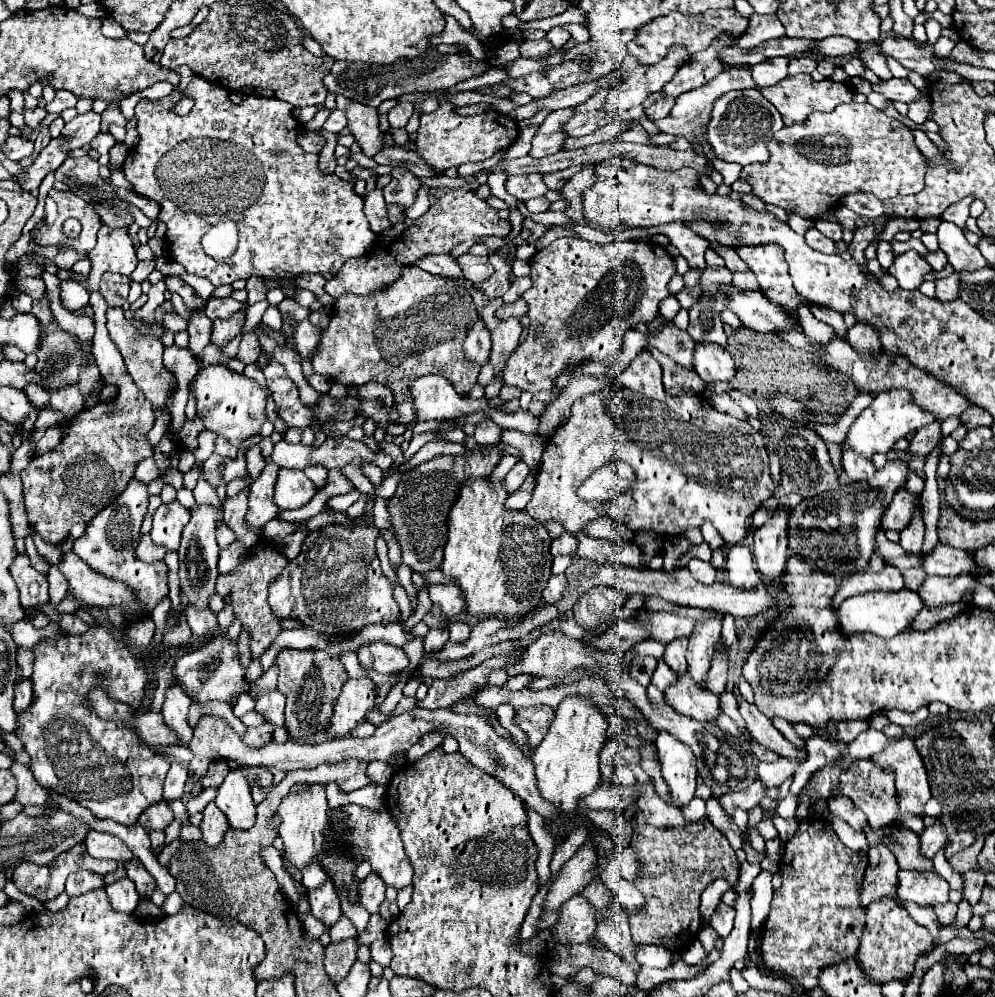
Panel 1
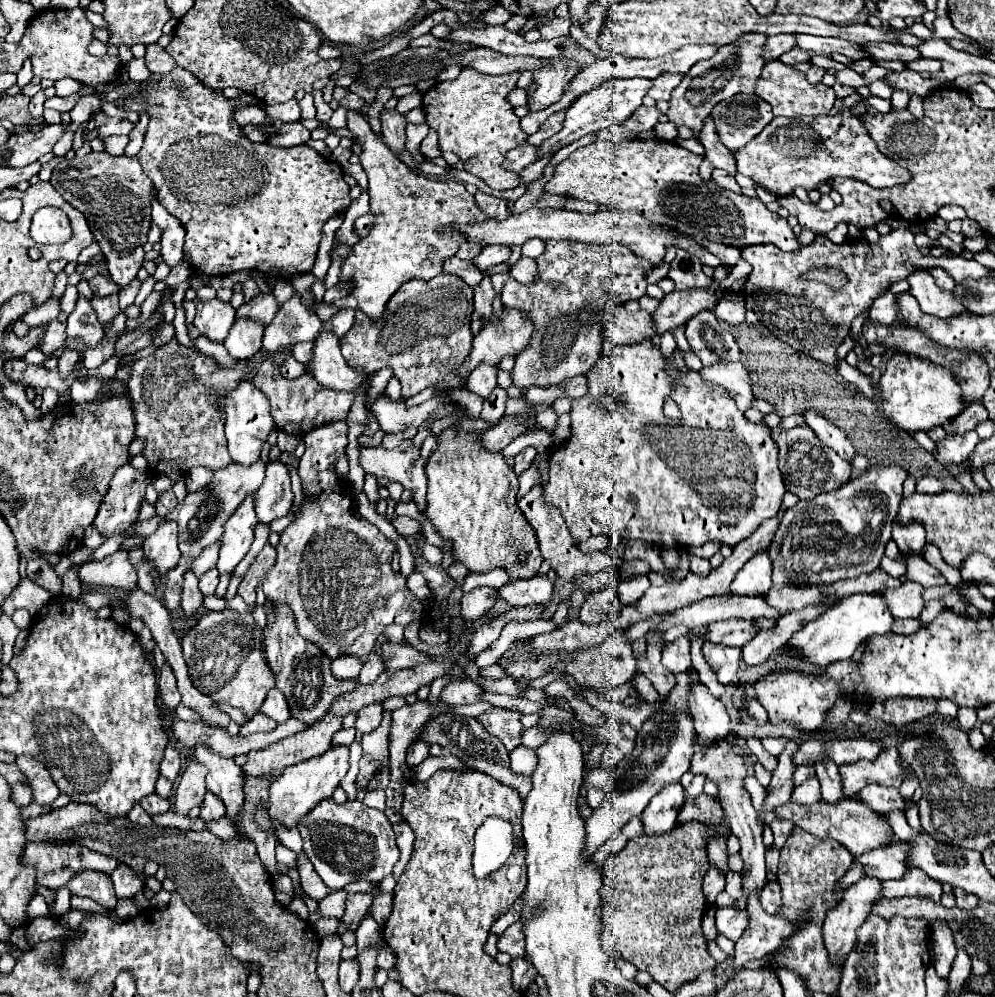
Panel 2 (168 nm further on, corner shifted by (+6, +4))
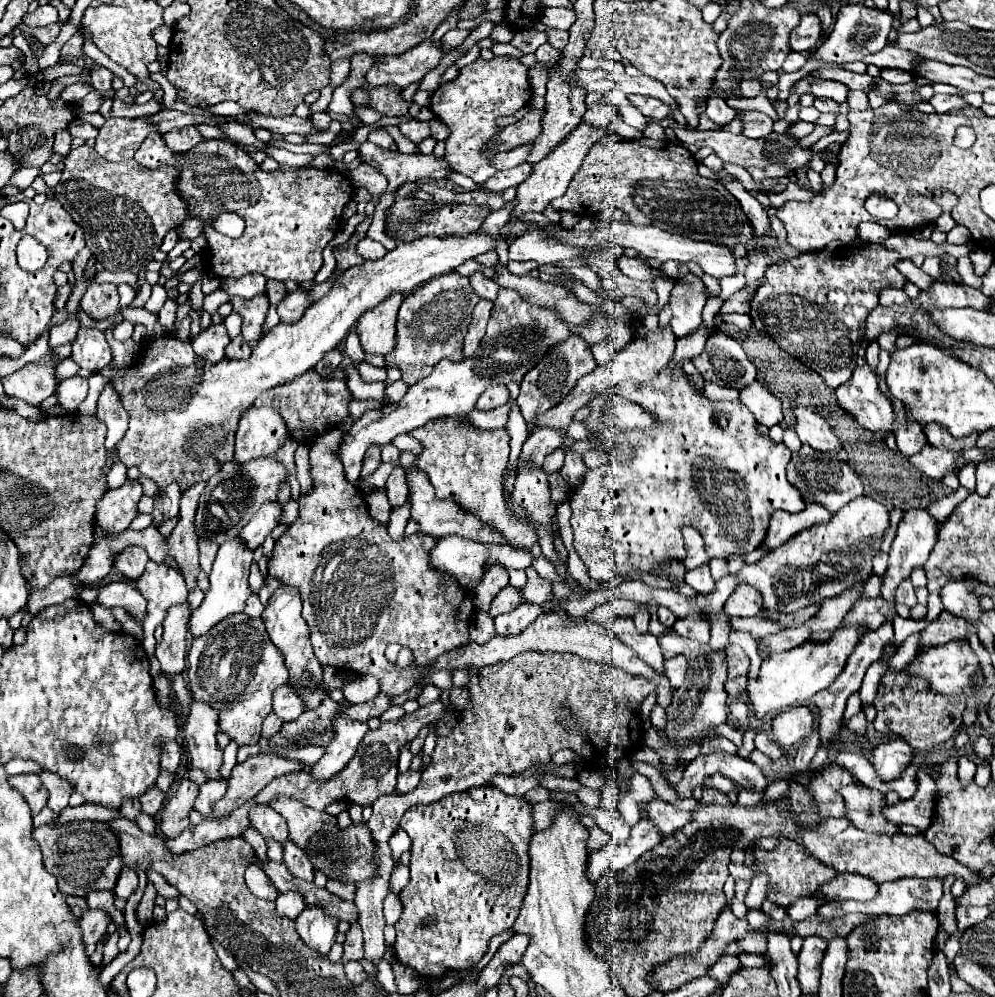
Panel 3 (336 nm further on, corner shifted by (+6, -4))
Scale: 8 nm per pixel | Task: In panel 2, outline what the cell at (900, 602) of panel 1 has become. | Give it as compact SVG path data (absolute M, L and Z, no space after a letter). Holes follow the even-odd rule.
M857 593L841 599L831 609L823 611L817 619L809 621L803 629L799 629L791 639L789 647L805 655L811 663L819 667L827 667L833 661L851 659L857 647L873 637L873 635L887 635L893 627L895 617L891 615L883 593Z

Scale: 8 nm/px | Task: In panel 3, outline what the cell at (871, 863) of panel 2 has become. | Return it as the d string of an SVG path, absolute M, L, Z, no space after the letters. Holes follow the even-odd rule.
M841 873L841 875L835 875L833 881L823 883L817 891L813 891L811 897L819 897L819 899L825 897L829 901L845 901L845 899L869 901L875 895L877 895L877 883L873 879Z

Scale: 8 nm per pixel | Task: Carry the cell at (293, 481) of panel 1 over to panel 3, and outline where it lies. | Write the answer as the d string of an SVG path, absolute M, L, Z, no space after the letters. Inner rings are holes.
M265 503L253 517L251 521L241 529L239 539L245 543L245 547L249 547L251 551L255 551L259 545L263 545L265 537L273 531L273 527L277 525L277 517L281 515L281 507L277 503Z

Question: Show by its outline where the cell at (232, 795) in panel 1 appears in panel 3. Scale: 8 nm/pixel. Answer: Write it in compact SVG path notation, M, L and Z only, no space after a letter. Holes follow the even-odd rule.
M193 701L191 713L185 725L185 739L187 739L187 751L191 757L191 765L197 769L203 769L209 775L209 779L221 779L219 767L223 763L223 751L217 745L217 711L211 709L203 701Z

